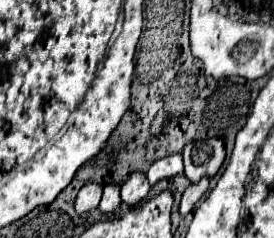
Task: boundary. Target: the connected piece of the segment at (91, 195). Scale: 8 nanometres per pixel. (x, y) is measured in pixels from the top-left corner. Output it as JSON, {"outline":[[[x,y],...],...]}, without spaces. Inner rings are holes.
{"outline":[[[85,184],[85,186],[79,190],[79,194],[77,194],[75,210],[77,210],[79,214],[89,212],[89,210],[95,210],[95,208],[99,206],[101,192],[103,192],[103,186],[101,186],[101,184]]]}

